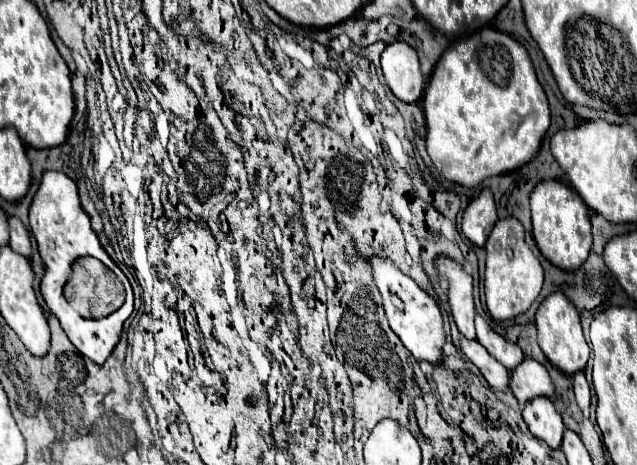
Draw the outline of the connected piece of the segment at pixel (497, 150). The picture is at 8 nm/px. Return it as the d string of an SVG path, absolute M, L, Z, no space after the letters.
M481 29L453 43L443 53L423 95L423 113L427 119L427 151L433 165L445 179L465 187L475 187L487 177L509 173L531 163L551 123L547 95L537 81L527 49L497 29Z

